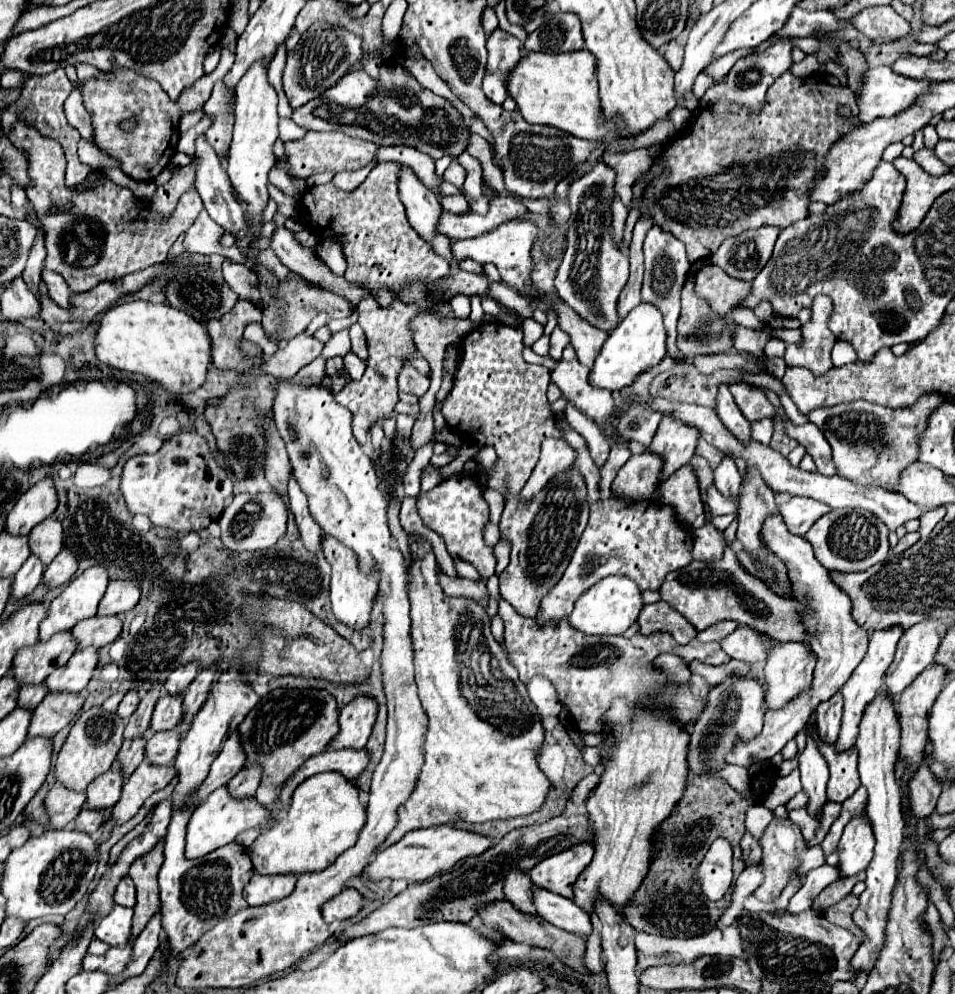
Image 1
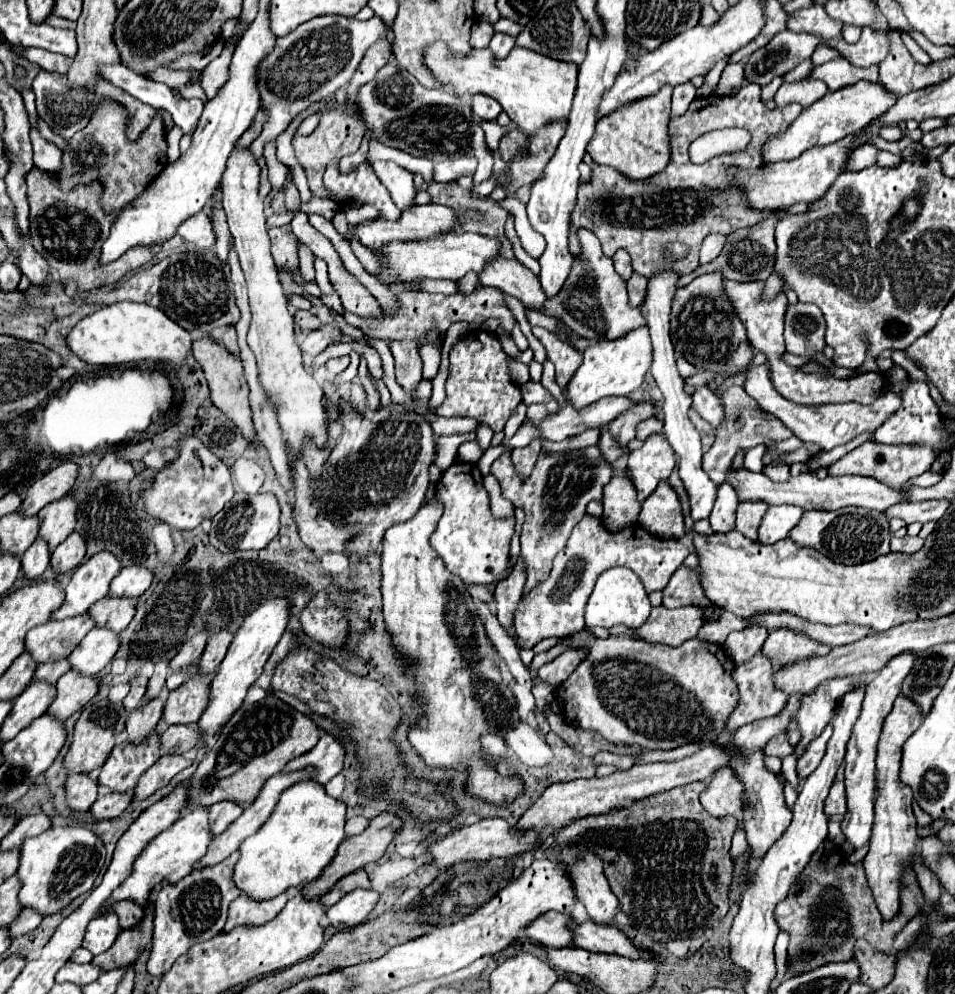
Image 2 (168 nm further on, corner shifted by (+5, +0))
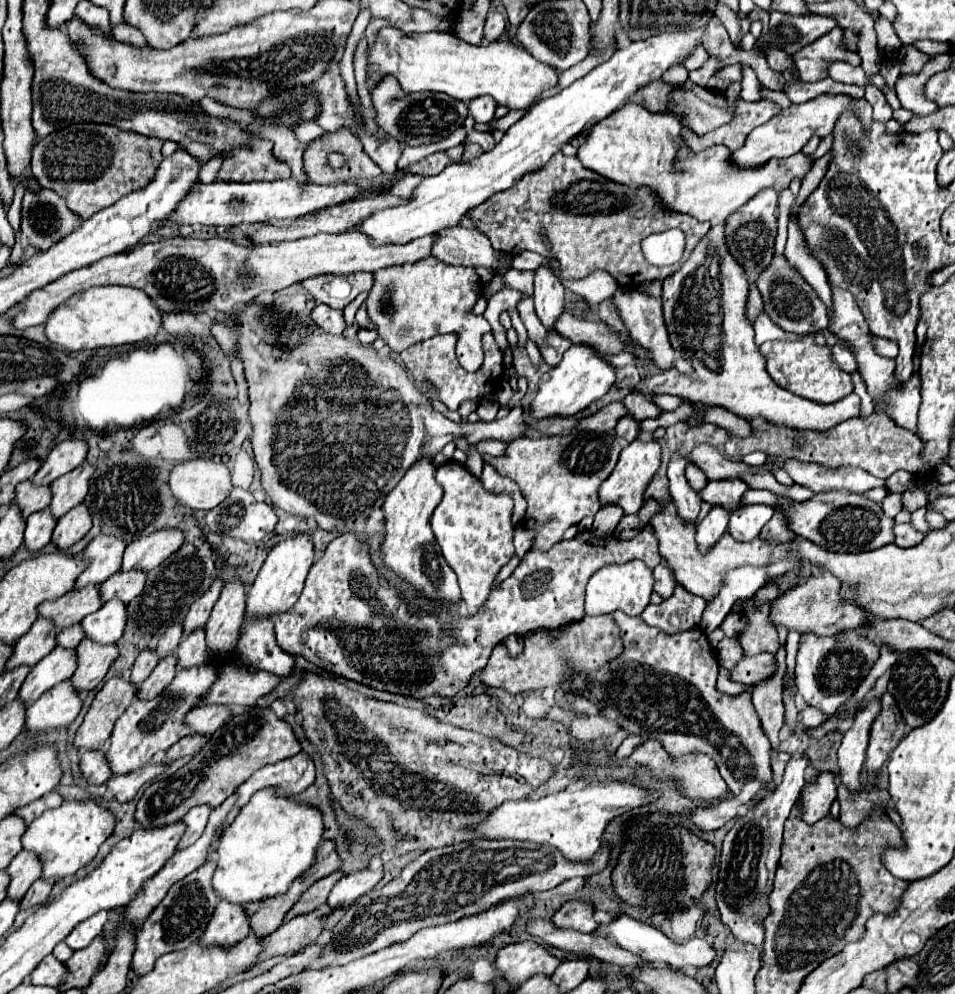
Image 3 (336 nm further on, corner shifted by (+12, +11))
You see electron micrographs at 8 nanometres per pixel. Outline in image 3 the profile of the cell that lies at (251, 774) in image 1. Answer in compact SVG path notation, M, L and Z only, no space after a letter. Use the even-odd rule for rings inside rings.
M194 807L184 815L182 823L186 825L186 831L184 831L184 835L182 835L182 839L180 839L176 849L184 849L184 847L192 845L198 837L202 837L202 831L206 829L210 811L212 811L210 807Z

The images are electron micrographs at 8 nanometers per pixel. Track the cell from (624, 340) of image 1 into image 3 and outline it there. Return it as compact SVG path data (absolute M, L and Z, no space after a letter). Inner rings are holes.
M572 345L566 353L560 365L546 371L540 377L538 383L538 395L530 405L530 415L534 419L546 419L546 417L572 417L586 407L590 407L594 401L598 401L606 391L614 385L614 369L600 359L592 347L580 347Z

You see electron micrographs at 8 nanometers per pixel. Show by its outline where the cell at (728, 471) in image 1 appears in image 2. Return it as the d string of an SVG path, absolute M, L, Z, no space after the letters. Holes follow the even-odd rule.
M721 484L717 488L717 500L713 506L713 512L709 516L709 522L713 526L715 532L729 532L733 522L735 522L735 514L737 514L737 506L739 506L739 498L737 492L733 490L731 484Z

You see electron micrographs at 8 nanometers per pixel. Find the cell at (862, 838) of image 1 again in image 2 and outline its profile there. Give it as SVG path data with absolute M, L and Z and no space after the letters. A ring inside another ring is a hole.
M911 652L897 654L891 658L885 668L881 668L877 674L869 678L869 686L865 690L863 710L859 720L855 722L847 754L845 754L845 786L847 786L847 812L841 822L841 830L845 834L845 840L857 850L871 840L871 828L873 828L873 804L875 804L875 756L877 756L877 740L881 732L881 722L893 708L893 702L897 694L901 692L901 684L907 678L907 674L913 670L917 656Z

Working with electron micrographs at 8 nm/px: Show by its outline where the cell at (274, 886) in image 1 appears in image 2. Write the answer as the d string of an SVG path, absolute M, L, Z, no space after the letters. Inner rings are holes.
M287 890L285 894L279 894L277 898L269 900L253 900L247 894L241 894L237 900L233 900L233 906L229 906L229 918L225 924L225 930L231 930L233 926L241 924L265 924L271 918L275 918L281 908L287 904L291 892Z

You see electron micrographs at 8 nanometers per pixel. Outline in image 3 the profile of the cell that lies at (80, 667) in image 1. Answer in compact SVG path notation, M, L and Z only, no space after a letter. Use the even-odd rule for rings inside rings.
M110 599L96 613L84 617L82 627L86 637L90 637L96 643L108 645L116 643L122 637L126 621L128 621L126 603L122 603L120 599Z

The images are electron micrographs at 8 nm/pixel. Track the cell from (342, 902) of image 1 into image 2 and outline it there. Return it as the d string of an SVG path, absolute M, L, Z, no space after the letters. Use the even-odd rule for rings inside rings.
M357 888L349 894L345 894L337 904L333 904L329 910L327 910L327 918L329 918L329 924L335 926L335 928L351 928L351 926L357 926L361 924L367 914L375 908L379 900L379 894L375 890L363 890L363 888Z

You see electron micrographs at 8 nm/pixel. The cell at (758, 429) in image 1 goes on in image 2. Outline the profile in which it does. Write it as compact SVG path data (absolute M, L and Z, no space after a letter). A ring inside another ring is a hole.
M755 446L749 448L745 454L745 468L751 472L761 472L763 470L763 454L765 454L765 446Z

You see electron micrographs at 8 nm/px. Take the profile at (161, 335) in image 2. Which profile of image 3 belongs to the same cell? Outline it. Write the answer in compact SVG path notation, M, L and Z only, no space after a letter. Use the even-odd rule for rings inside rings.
M90 287L88 291L72 295L50 313L44 323L44 335L66 351L80 351L140 343L146 335L154 335L160 327L160 311L146 293L134 287Z

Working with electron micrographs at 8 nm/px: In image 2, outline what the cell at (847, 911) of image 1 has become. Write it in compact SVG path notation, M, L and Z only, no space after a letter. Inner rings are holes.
M827 840L811 856L809 864L791 886L785 902L777 906L777 922L781 922L781 930L787 930L791 934L789 958L791 962L795 962L789 968L789 974L801 974L827 962L847 962L853 954L853 944L857 938L865 938L881 952L891 952L895 936L905 928L905 922L909 922L909 918L915 918L919 914L925 904L915 872L907 872L903 876L901 902L903 906L897 918L883 922L873 902L871 890L867 888L861 862L855 866L847 864L841 850ZM801 954L809 954L811 960L797 960Z

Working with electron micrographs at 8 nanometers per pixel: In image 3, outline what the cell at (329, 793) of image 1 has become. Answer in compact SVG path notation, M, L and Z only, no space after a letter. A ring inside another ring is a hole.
M270 791L254 793L234 823L222 833L212 877L214 891L236 905L284 895L290 883L314 863L322 831L318 809L290 799L274 799Z

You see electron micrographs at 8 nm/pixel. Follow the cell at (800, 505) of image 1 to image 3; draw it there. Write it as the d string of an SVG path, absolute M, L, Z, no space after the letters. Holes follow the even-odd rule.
M746 505L740 511L730 513L728 533L736 541L752 541L754 537L758 537L760 529L768 523L770 515L772 515L770 505Z

